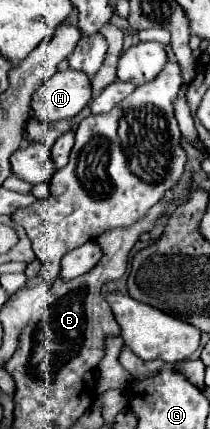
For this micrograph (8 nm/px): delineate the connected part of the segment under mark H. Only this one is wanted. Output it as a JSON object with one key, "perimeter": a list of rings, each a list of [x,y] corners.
{"perimeter":[[[77,70],[55,72],[53,78],[45,80],[31,98],[31,110],[43,122],[71,120],[91,100],[91,82],[87,74]]]}

